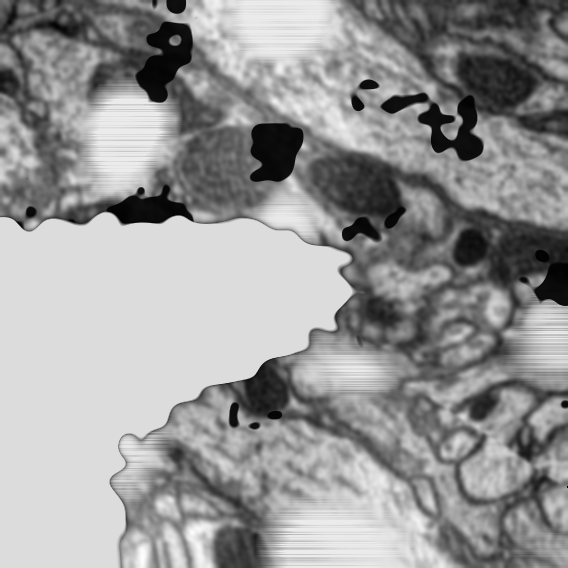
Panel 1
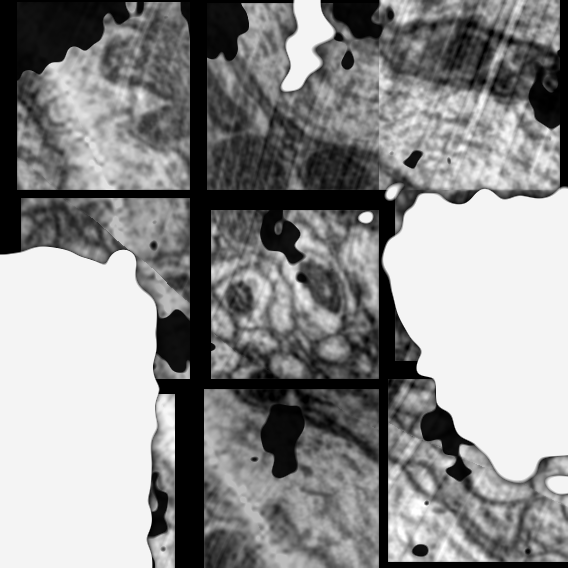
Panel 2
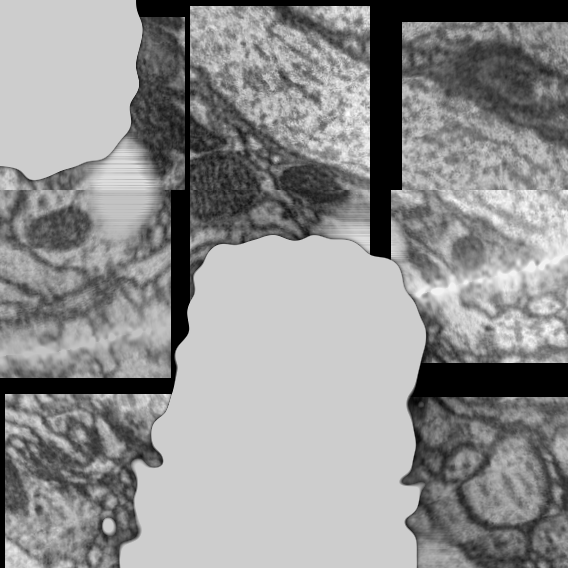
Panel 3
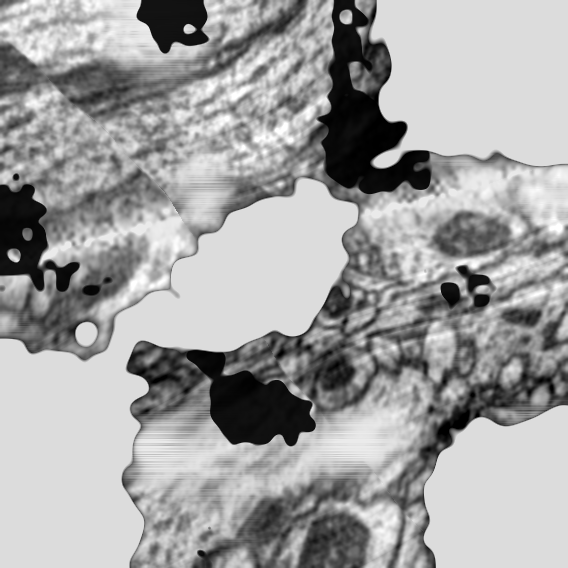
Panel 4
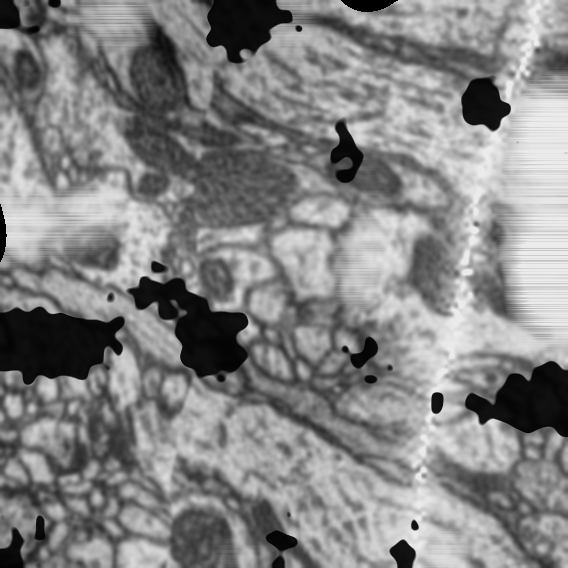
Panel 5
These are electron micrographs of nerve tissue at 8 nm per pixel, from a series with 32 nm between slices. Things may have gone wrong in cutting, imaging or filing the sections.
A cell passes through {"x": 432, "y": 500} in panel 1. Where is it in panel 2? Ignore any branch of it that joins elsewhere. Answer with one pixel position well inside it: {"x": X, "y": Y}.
{"x": 422, "y": 477}

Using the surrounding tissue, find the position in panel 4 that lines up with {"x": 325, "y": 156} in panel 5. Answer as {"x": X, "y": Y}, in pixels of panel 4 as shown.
{"x": 272, "y": 190}

